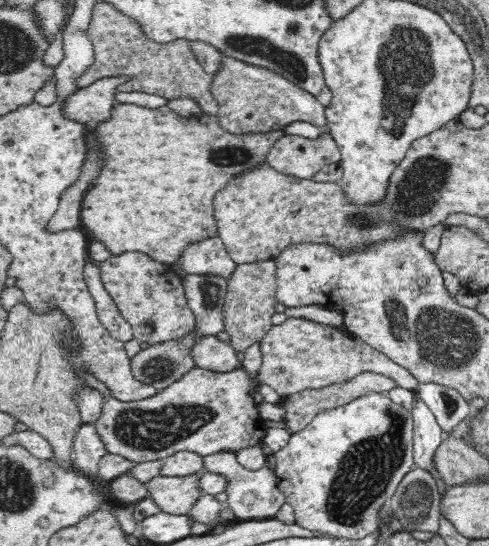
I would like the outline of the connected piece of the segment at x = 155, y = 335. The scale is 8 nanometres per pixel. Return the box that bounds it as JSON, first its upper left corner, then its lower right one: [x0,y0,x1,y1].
[99,252,198,346]

